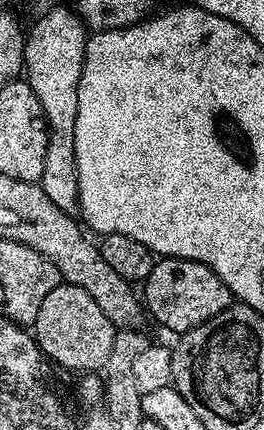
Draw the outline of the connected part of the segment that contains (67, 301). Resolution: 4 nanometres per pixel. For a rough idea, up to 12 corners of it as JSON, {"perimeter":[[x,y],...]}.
{"perimeter":[[70,282],[48,293],[32,326],[64,369],[105,368],[117,330]]}

